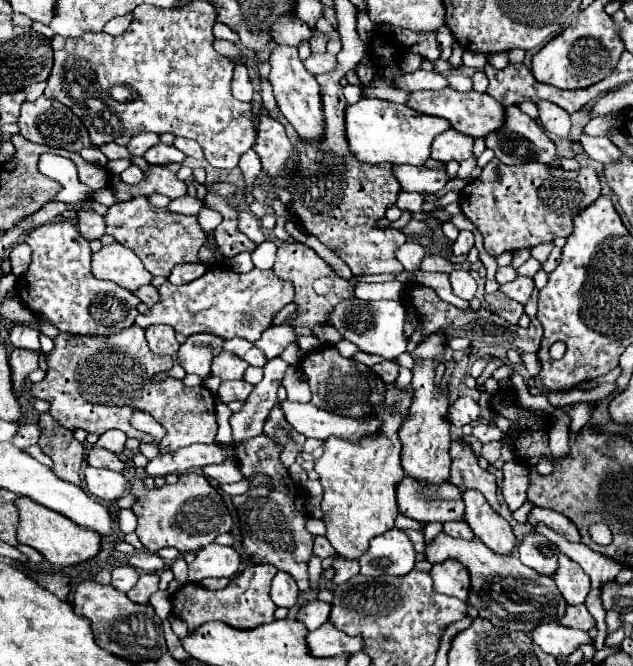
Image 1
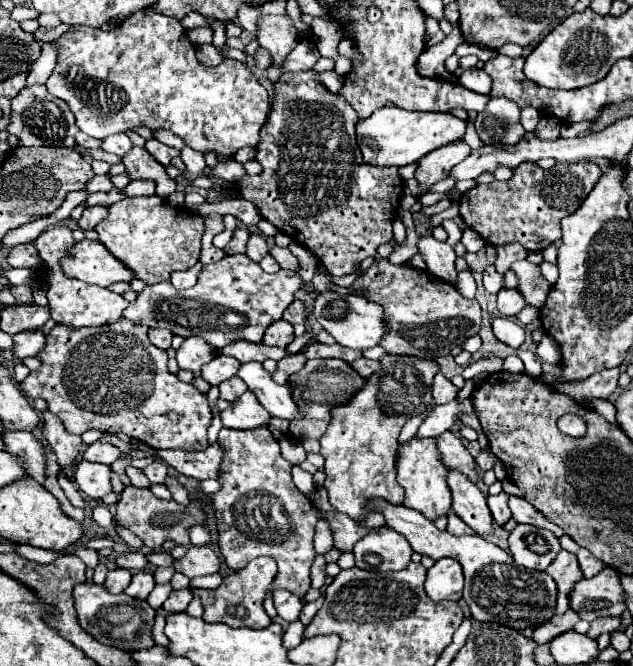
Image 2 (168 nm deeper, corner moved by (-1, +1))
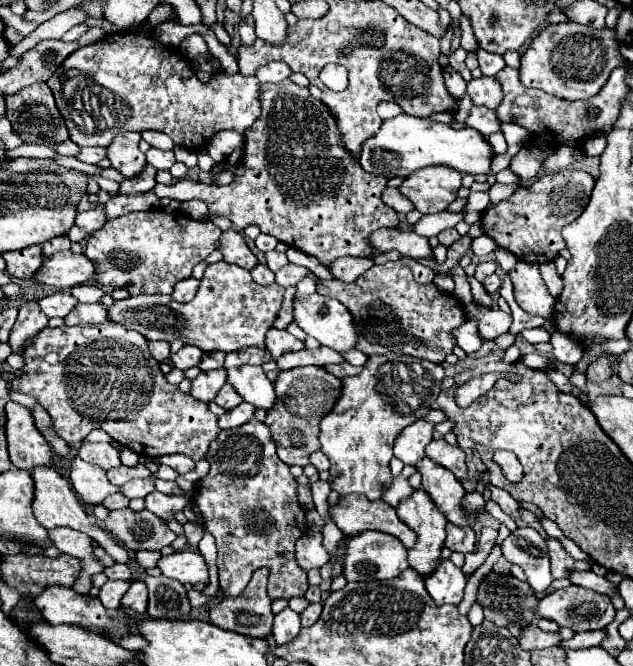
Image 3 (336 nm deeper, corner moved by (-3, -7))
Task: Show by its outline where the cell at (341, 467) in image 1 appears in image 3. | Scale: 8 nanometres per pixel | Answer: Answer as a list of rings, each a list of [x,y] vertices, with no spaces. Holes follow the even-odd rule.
[[[388,352],[386,356],[370,356],[364,364],[364,370],[356,378],[344,378],[344,390],[340,400],[336,402],[334,410],[326,414],[320,422],[320,444],[322,452],[330,460],[330,486],[340,496],[346,494],[364,494],[370,500],[382,500],[382,494],[386,488],[390,488],[394,476],[390,472],[390,460],[392,460],[392,444],[396,442],[396,436],[416,420],[424,418],[432,410],[432,400],[440,394],[440,384],[444,378],[444,368],[440,364],[432,364],[428,360],[416,360],[412,356],[398,356],[394,352]]]

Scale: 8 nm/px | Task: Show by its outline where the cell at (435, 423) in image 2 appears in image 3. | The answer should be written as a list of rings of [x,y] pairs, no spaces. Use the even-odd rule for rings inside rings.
[[[416,420],[396,438],[394,456],[400,458],[404,464],[416,464],[420,458],[424,458],[424,448],[434,438],[434,426],[434,422]]]

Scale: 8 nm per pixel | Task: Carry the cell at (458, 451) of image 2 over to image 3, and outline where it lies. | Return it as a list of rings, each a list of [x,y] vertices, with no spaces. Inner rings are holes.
[[[434,438],[428,448],[426,448],[426,456],[430,460],[434,460],[436,464],[448,468],[450,472],[454,472],[454,476],[458,480],[464,480],[468,476],[468,466],[464,460],[464,450],[458,446],[450,446],[444,438]]]

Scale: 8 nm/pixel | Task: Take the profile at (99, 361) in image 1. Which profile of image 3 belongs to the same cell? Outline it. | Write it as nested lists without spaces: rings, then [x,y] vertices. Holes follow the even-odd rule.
[[[114,322],[44,328],[34,342],[26,344],[22,358],[26,362],[22,368],[26,376],[14,378],[10,388],[36,398],[38,404],[48,410],[58,436],[70,444],[78,444],[90,430],[100,428],[118,444],[128,446],[142,456],[160,458],[164,454],[184,454],[198,462],[206,456],[210,442],[220,434],[218,416],[208,410],[208,402],[196,400],[190,394],[180,392],[178,386],[168,384],[160,370],[160,362],[148,350],[146,338],[136,330],[128,330]]]

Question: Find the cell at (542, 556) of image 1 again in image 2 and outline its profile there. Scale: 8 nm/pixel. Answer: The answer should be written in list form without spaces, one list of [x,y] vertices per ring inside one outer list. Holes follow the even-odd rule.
[[[516,524],[508,536],[508,546],[514,562],[528,570],[546,570],[560,552],[558,538],[532,524]]]

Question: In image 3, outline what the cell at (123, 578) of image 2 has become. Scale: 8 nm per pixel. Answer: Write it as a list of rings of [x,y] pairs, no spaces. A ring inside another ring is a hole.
[[[108,580],[102,588],[100,588],[100,602],[106,608],[120,608],[120,600],[126,594],[126,590],[130,588],[132,582],[120,582],[120,580]]]

